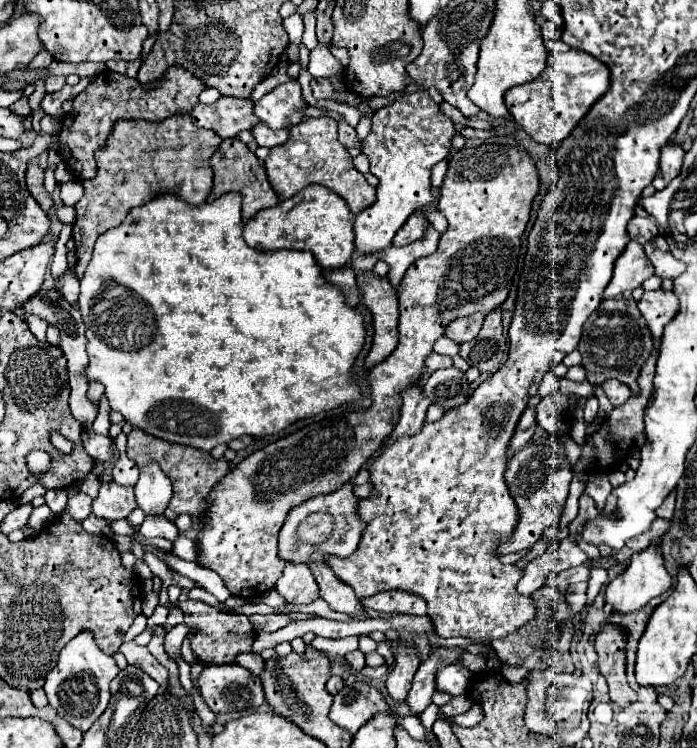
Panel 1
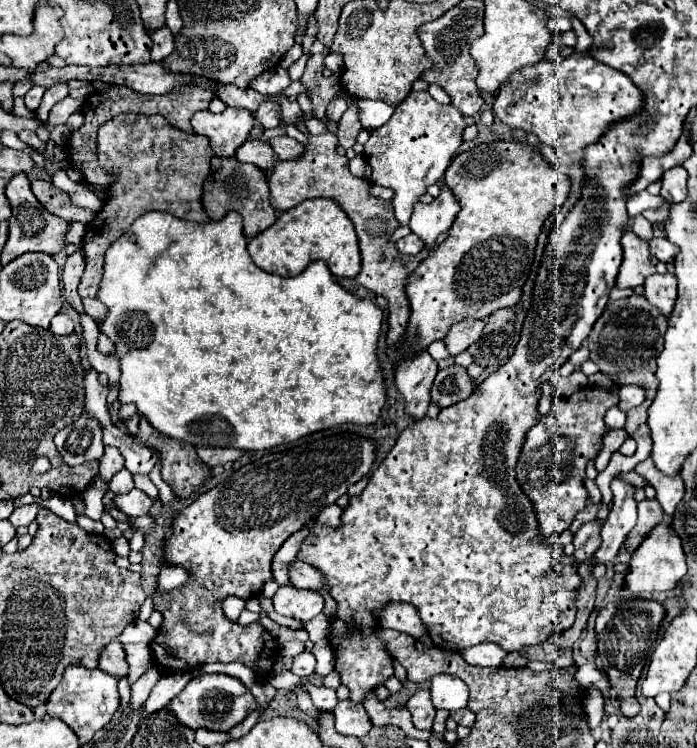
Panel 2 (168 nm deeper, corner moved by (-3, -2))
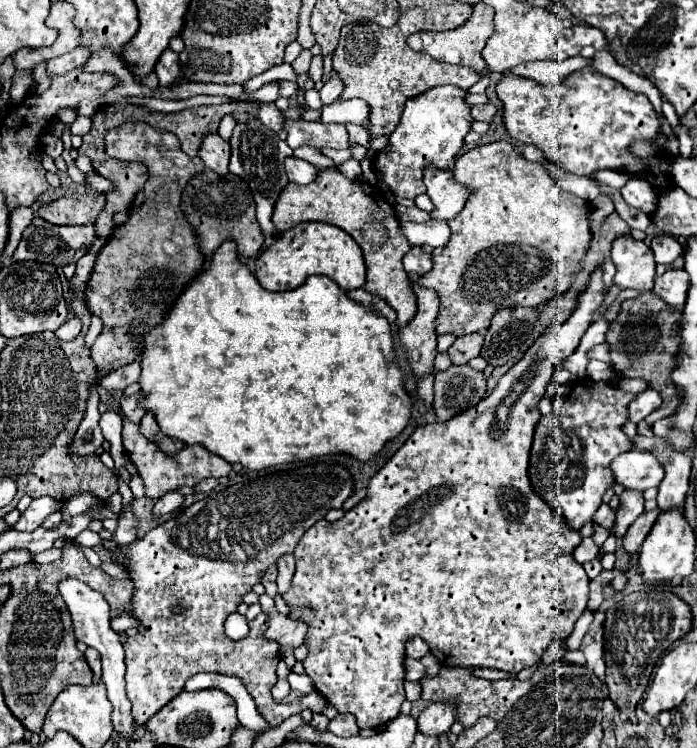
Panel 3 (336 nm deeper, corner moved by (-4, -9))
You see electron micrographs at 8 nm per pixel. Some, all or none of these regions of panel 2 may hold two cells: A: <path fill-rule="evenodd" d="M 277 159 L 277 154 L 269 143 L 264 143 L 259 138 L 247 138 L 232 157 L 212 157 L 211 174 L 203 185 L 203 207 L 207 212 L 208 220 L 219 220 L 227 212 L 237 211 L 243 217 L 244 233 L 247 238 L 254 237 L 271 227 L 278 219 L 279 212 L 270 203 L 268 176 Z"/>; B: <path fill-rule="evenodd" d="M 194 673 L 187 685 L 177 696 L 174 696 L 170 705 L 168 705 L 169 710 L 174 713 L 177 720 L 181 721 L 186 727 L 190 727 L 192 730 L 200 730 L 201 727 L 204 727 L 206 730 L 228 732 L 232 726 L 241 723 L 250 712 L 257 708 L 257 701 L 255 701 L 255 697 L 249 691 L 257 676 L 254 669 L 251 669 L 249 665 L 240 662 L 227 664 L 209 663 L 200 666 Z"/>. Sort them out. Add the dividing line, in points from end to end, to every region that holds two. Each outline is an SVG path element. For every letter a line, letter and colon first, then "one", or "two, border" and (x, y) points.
A: two, border (233, 156), (242, 162), (258, 166), (268, 175)
B: two, border (195, 674), (204, 672), (231, 674), (248, 688)

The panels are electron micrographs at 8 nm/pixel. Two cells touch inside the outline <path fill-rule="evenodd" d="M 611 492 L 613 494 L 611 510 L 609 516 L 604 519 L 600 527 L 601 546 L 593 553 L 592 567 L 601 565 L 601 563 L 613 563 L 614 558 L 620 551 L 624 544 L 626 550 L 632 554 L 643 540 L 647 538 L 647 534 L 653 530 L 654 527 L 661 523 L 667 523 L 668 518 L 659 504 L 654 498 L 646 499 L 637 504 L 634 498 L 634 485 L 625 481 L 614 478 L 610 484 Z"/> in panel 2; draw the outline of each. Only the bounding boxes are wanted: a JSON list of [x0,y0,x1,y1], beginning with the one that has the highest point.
[[592,478,638,567],[624,498,668,554]]

